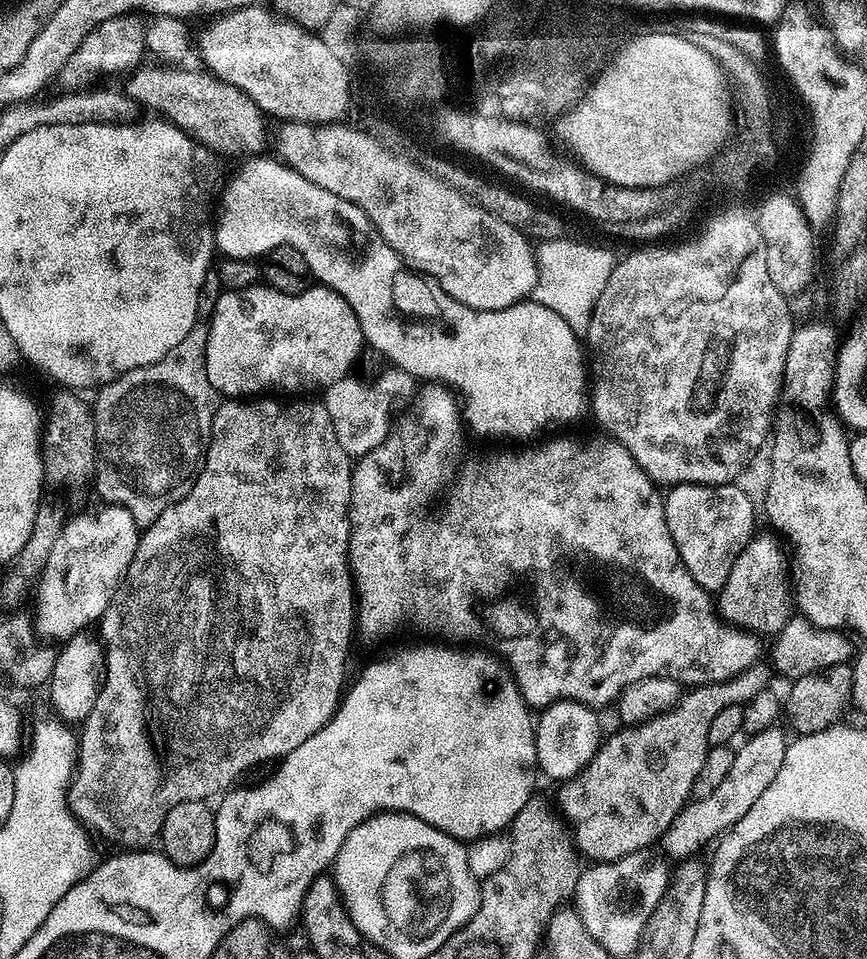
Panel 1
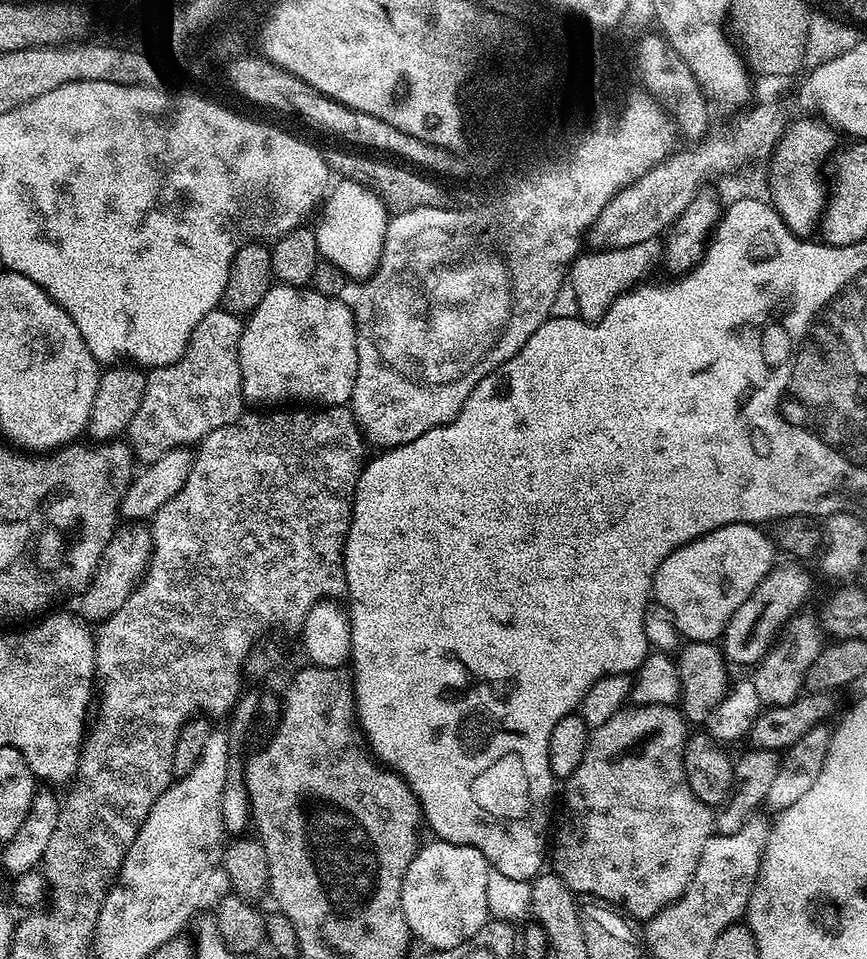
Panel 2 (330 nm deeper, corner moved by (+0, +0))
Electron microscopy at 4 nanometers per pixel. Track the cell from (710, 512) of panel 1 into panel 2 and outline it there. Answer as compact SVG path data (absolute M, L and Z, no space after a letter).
M728 524L675 548L656 567L654 600L672 615L672 624L688 642L716 642L728 619L746 602L758 582L772 571L774 545L756 524Z

